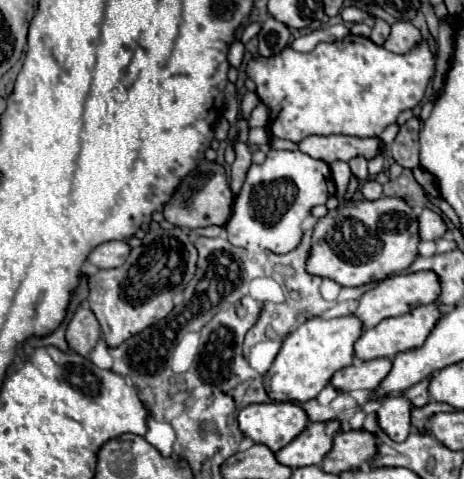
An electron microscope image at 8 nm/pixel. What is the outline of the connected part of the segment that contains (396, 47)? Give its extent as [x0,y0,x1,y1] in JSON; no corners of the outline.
[384,21,422,53]

